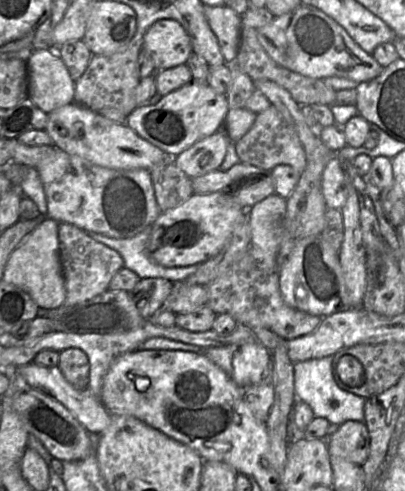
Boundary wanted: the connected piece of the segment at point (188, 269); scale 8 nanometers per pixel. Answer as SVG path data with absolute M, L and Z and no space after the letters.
M152 226L146 227L137 235L128 239L111 238L99 233L88 233L89 236L111 249L117 251L123 261L124 268L135 272L140 279L165 278L171 282L184 281L196 272L201 264L183 267L163 267L154 262L148 255L146 243L151 235Z

